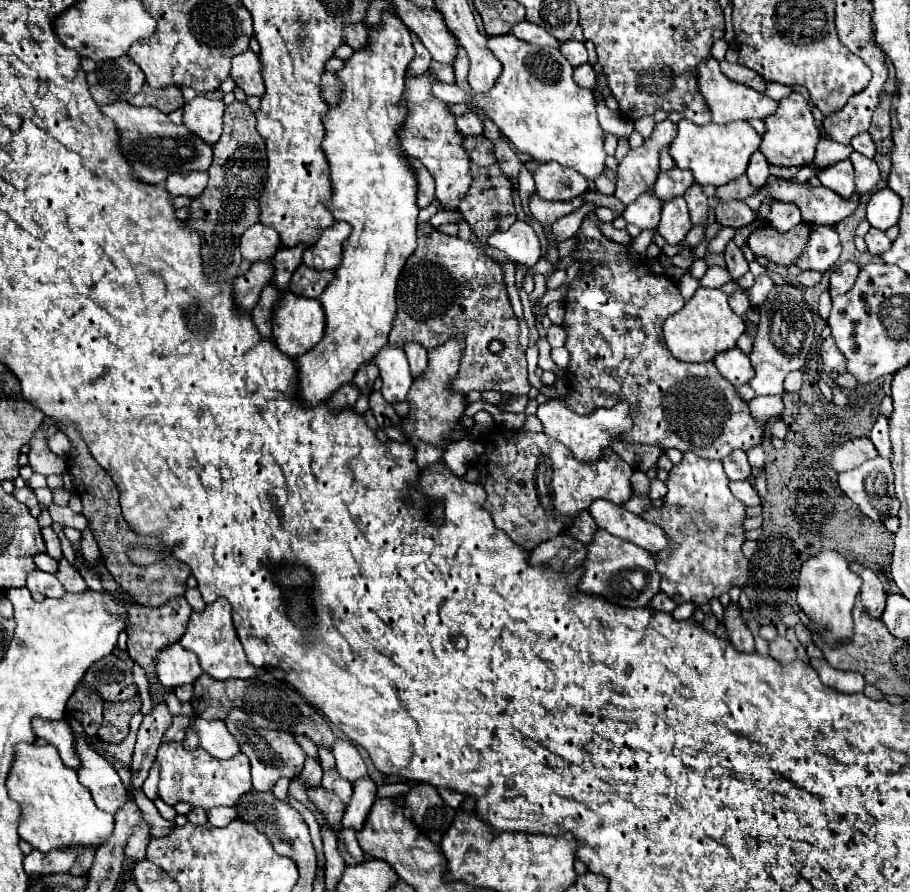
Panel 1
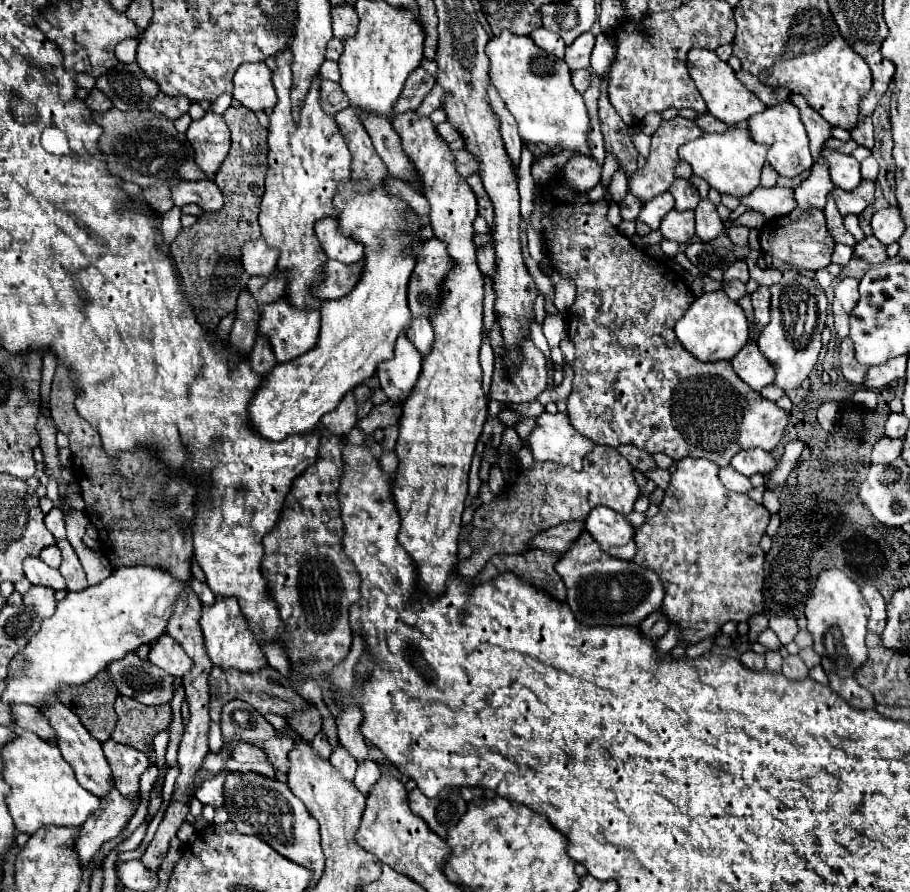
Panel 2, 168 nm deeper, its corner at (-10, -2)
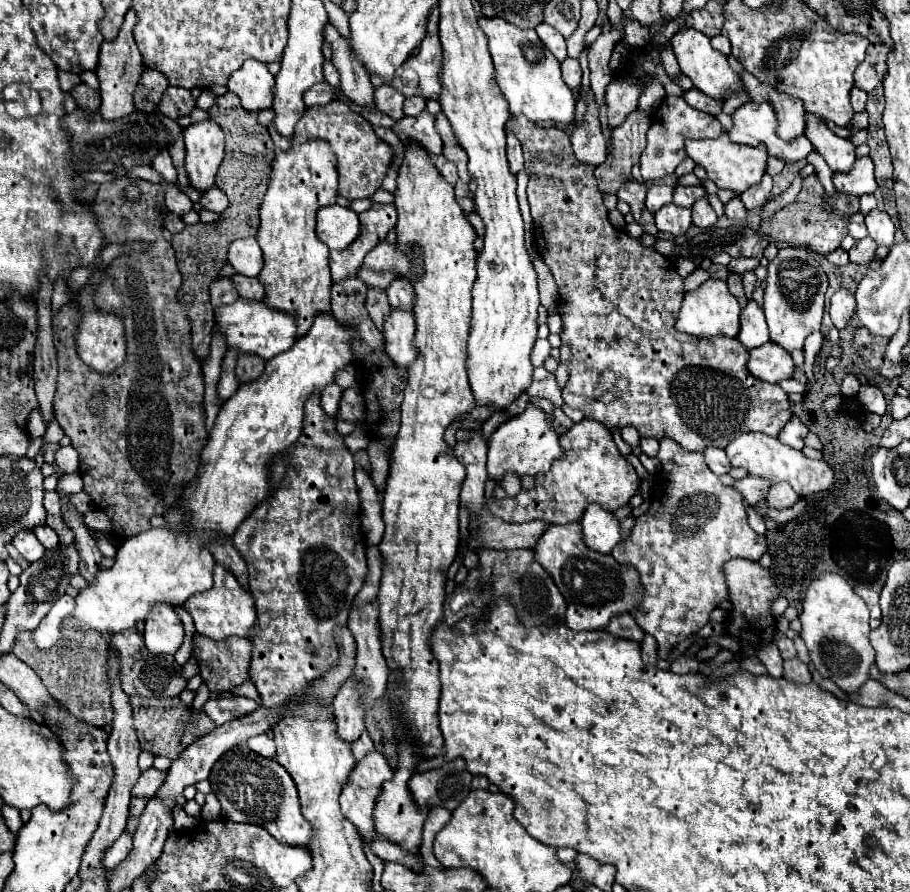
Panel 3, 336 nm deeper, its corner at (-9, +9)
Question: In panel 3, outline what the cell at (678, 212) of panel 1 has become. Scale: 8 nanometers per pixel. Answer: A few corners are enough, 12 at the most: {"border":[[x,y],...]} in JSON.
{"border":[[667,204],[655,214],[659,232],[683,236],[691,210]]}

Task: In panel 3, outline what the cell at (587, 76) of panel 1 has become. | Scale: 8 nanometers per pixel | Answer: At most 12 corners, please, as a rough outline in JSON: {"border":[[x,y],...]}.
{"border":[[573,58],[561,64],[563,80],[571,90],[581,86],[581,66]]}

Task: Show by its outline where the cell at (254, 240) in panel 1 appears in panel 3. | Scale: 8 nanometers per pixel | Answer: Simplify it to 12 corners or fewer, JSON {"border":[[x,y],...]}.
{"border":[[255,238],[235,240],[227,262],[237,274],[257,276],[263,252]]}

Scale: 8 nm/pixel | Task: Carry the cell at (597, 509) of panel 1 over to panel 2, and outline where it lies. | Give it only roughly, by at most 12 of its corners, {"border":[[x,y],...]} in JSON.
{"border":[[594,507],[586,529],[618,559],[634,559],[636,529],[622,513]]}

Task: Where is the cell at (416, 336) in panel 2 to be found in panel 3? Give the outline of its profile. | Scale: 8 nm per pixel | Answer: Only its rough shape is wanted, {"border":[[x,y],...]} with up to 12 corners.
{"border":[[407,278],[387,286],[393,308],[413,308],[413,288]]}

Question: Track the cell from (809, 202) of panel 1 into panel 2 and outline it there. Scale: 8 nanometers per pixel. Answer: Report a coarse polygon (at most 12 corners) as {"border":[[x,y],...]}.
{"border":[[874,183],[854,191],[836,187],[832,197],[842,215],[860,215],[874,203]]}

